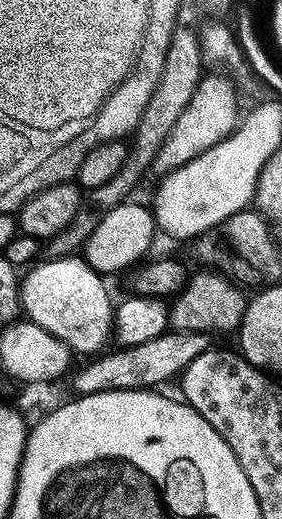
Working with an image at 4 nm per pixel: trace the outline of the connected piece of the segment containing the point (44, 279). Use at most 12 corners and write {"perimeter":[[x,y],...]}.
{"perimeter":[[81,256],[38,261],[19,282],[28,321],[100,355],[115,309]]}

